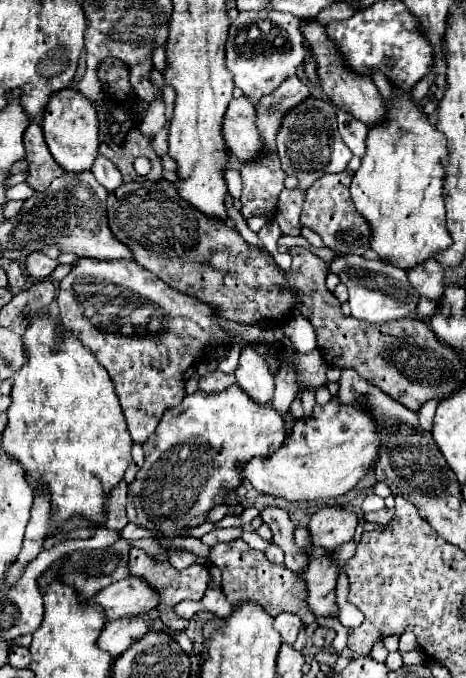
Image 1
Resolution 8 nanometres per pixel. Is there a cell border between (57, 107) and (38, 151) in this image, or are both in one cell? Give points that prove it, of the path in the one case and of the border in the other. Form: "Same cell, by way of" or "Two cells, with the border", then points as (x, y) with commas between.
Two cells, with the border (39, 121), (43, 130), (43, 137), (50, 149), (50, 154), (65, 171)

